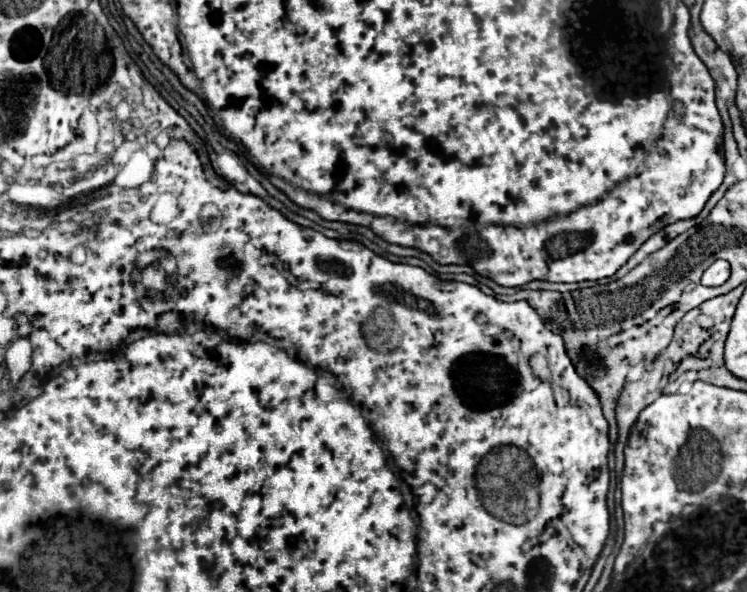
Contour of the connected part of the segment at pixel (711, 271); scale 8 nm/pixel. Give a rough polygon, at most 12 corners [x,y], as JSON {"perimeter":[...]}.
{"perimeter":[[715,260],[701,278],[705,286],[729,280],[729,262]]}

